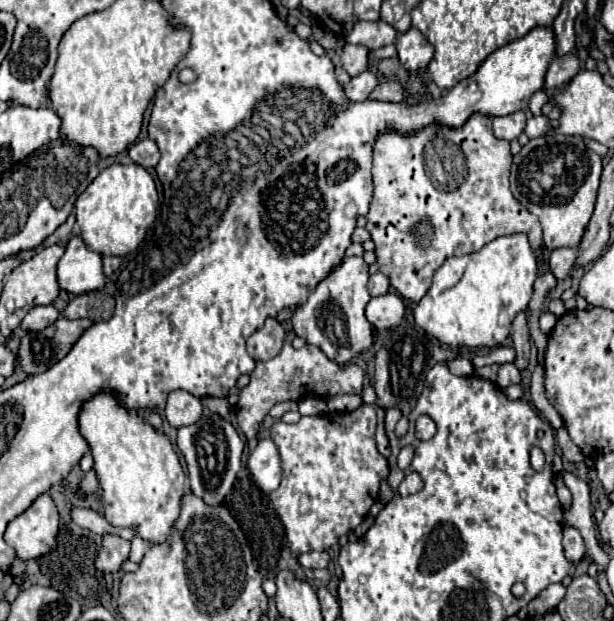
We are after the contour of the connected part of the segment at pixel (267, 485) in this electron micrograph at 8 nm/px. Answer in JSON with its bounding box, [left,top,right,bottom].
[246,437,282,493]

